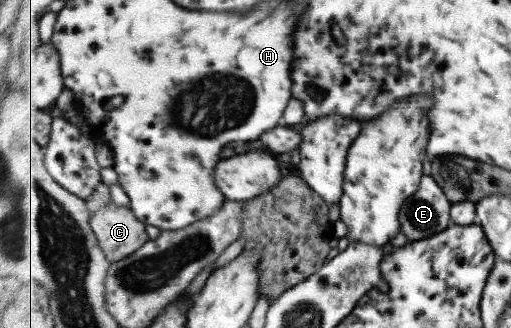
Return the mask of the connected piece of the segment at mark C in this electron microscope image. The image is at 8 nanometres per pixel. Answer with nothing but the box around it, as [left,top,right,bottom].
[91,202,150,263]

